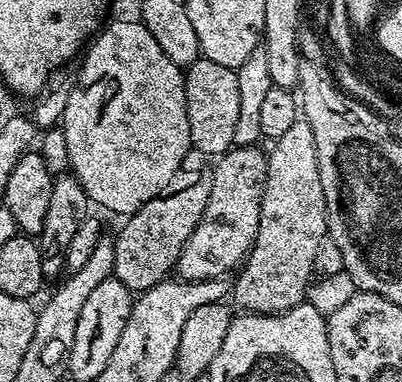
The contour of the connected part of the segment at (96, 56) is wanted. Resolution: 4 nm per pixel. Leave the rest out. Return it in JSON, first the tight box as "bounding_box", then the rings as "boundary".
{"bounding_box":[61,20,192,215],"boundary":[[[134,20],[104,24],[86,46],[81,57],[83,66],[75,86],[70,86],[61,122],[68,143],[70,172],[85,187],[88,202],[96,201],[101,208],[122,215],[133,214],[149,199],[168,192],[173,185],[171,180],[181,173],[185,155],[192,148],[189,115],[185,111],[184,70],[161,51],[142,20]]]}

